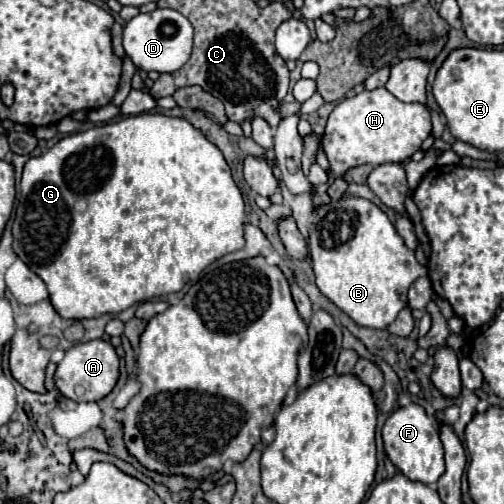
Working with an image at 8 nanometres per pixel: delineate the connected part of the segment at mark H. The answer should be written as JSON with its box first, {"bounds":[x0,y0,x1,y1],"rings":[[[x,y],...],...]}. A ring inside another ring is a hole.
{"bounds":[321,88,431,176],"rings":[[[377,88],[377,90],[371,90],[371,92],[363,90],[361,94],[357,94],[353,98],[345,98],[343,102],[339,102],[335,106],[335,110],[329,114],[321,144],[323,144],[323,150],[329,158],[333,174],[343,176],[349,168],[355,168],[355,166],[361,166],[361,164],[379,166],[379,164],[385,164],[385,162],[405,162],[407,158],[411,158],[421,148],[421,144],[429,136],[431,136],[431,114],[429,114],[427,106],[405,104],[405,102],[397,100],[385,88]]]}

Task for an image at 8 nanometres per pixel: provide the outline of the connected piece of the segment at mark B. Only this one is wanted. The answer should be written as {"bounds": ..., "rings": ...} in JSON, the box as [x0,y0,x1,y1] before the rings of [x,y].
{"bounds":[309,198,427,328],"rings":[[[341,198],[317,210],[309,256],[317,288],[355,324],[365,328],[387,328],[407,306],[409,286],[427,274],[427,268],[403,244],[387,214],[365,198]]]}

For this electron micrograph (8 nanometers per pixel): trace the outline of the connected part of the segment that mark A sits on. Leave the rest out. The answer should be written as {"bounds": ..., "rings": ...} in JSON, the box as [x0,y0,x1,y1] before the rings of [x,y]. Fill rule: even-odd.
{"bounds":[55,340,119,402],"rings":[[[107,340],[79,342],[65,350],[65,358],[55,370],[55,388],[69,400],[75,402],[97,402],[111,392],[119,378],[119,356]]]}

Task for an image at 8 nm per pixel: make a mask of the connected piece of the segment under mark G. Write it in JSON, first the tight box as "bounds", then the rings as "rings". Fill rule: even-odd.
{"bounds":[13,114,245,320],"rings":[[[139,114],[139,116],[127,116],[115,124],[105,124],[101,128],[91,128],[87,132],[69,134],[63,140],[59,140],[53,148],[49,148],[45,154],[27,160],[21,178],[21,200],[13,220],[13,238],[15,238],[13,250],[47,284],[51,304],[63,318],[69,320],[99,318],[103,314],[119,314],[125,308],[139,302],[147,302],[151,298],[161,298],[171,292],[179,292],[187,282],[197,280],[203,268],[207,268],[211,262],[245,246],[243,224],[245,224],[243,196],[237,184],[233,182],[231,170],[219,148],[211,144],[185,118]]]}

